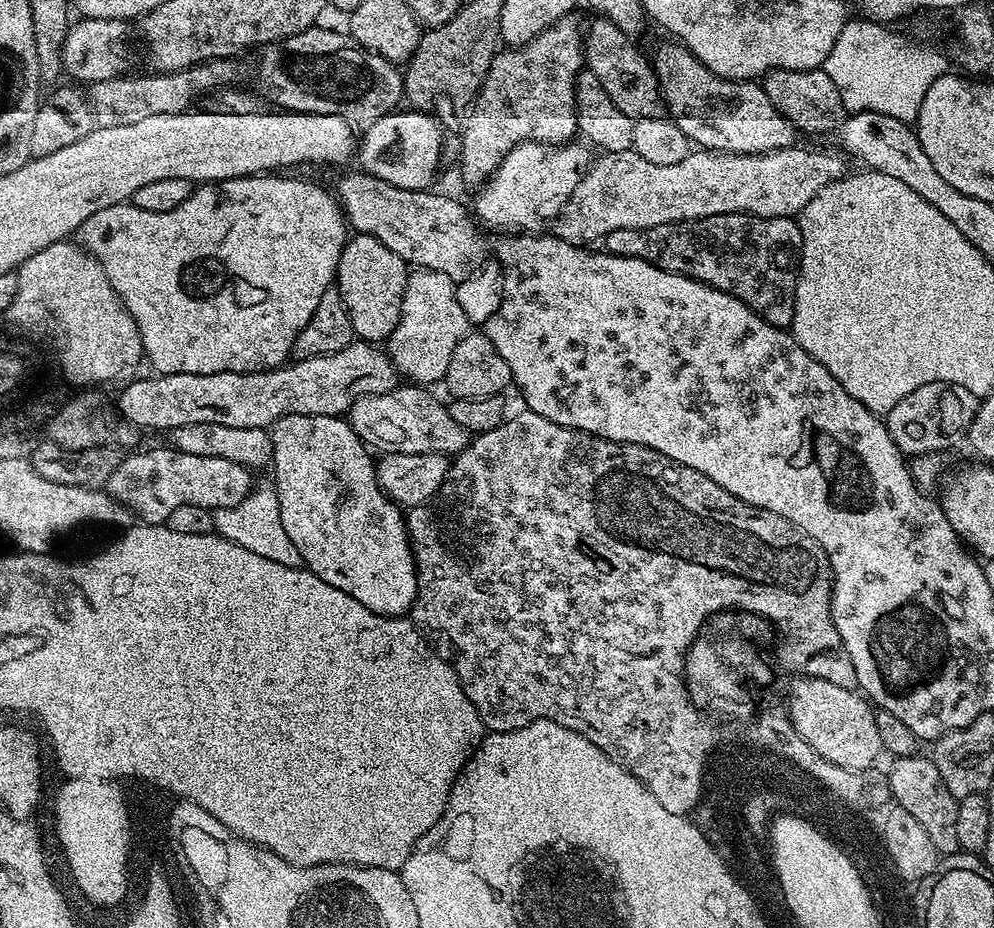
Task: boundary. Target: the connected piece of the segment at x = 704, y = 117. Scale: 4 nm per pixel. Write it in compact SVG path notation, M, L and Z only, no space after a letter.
M679 42L660 45L652 54L650 63L656 69L656 77L660 80L660 92L664 95L664 106L667 115L686 134L697 149L709 152L729 152L730 154L766 154L777 152L783 148L793 147L797 143L798 129L780 113L766 98L763 87L750 80L727 80L716 76L688 48Z

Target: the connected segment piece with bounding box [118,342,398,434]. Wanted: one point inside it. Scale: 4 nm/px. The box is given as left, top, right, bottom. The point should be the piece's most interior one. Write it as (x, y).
(328, 385)

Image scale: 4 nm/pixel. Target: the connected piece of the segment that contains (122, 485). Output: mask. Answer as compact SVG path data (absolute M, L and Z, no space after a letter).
M163 447L125 455L106 485L108 495L124 505L133 517L140 516L136 518L145 524L164 524L178 506L202 506L209 510L238 506L254 487L253 473L238 462L226 462L226 458L198 458L198 454Z

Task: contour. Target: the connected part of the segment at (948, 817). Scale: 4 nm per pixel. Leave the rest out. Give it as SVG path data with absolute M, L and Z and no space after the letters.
M924 754L898 756L891 761L892 769L887 769L889 790L895 807L907 810L922 826L922 831L930 837L934 850L941 856L953 856L960 851L958 842L958 806L959 800L946 790L938 766Z

